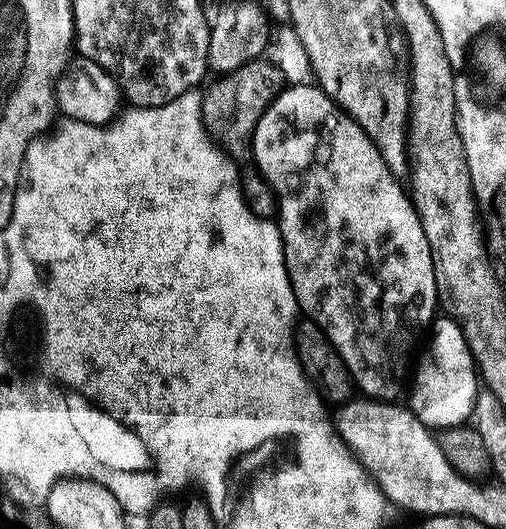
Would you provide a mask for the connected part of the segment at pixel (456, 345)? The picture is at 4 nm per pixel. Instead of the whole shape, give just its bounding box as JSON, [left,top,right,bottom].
[409,316,477,428]

